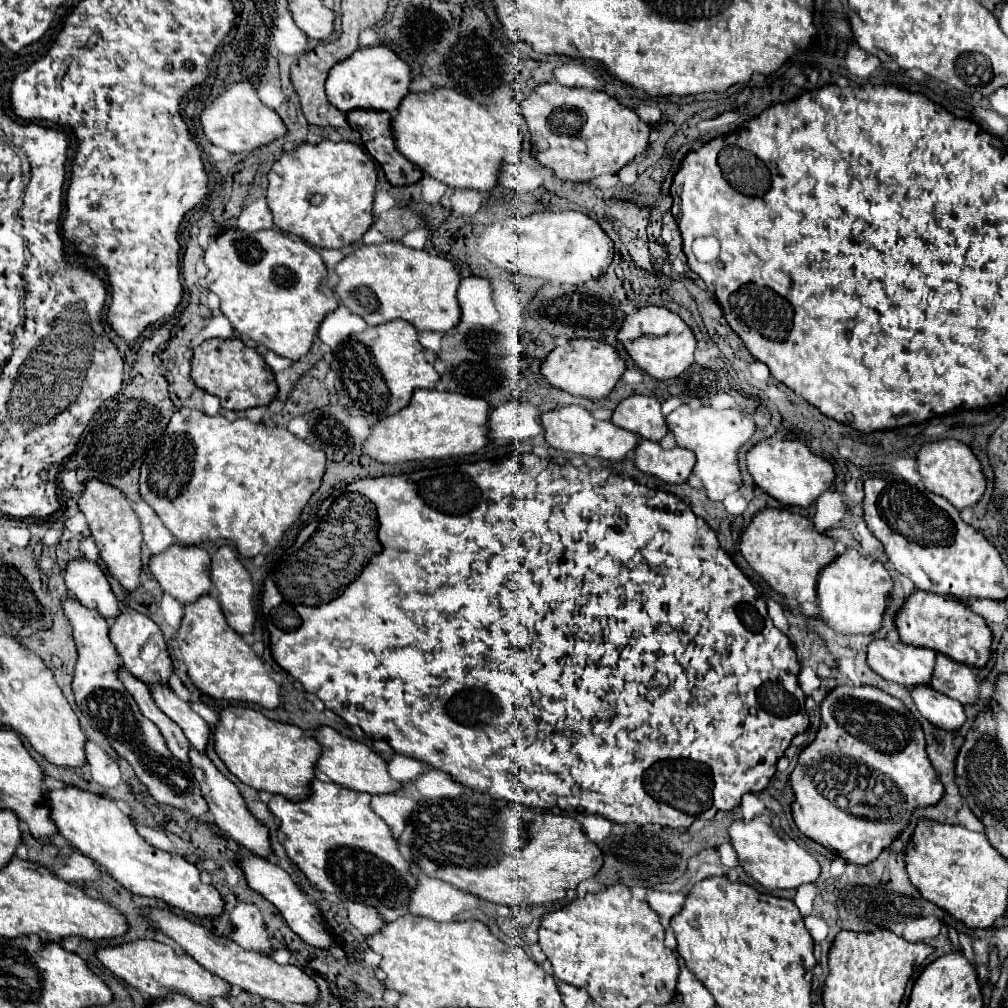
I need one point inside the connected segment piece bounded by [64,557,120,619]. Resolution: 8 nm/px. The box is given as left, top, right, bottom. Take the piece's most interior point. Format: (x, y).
(84, 579)

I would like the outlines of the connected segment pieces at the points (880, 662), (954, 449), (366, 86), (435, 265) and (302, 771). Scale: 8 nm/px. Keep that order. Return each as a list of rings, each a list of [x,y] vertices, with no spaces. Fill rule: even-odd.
[[[874,639],[868,645],[870,669],[904,687],[930,683],[934,657],[932,649],[904,645],[902,641],[892,643],[888,639]]]
[[[940,439],[940,441],[924,443],[916,453],[916,463],[918,463],[918,473],[922,477],[924,487],[948,499],[956,509],[972,507],[986,489],[986,479],[980,471],[980,463],[970,451],[970,447],[964,445],[962,441]]]
[[[366,47],[352,53],[352,57],[336,63],[326,79],[328,101],[348,113],[352,109],[374,109],[374,111],[394,111],[400,99],[408,93],[410,67],[388,47]]]
[[[384,241],[380,245],[362,245],[360,249],[346,255],[336,265],[334,271],[338,275],[334,293],[338,295],[340,303],[344,307],[348,307],[354,315],[360,315],[368,325],[380,325],[380,323],[386,323],[392,319],[404,319],[404,321],[412,323],[416,329],[446,333],[460,319],[458,301],[456,301],[460,275],[454,269],[454,263],[450,263],[444,257],[430,255],[428,251],[410,249],[400,241]]]
[[[228,705],[220,711],[220,721],[214,727],[214,749],[228,771],[242,783],[292,801],[308,795],[308,781],[314,777],[314,763],[320,755],[316,739],[300,727],[272,721],[256,709],[238,705]]]

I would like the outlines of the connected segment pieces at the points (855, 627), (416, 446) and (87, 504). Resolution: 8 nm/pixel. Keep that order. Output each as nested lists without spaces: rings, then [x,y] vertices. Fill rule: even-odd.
[[[846,549],[820,571],[816,589],[820,615],[816,619],[836,633],[874,633],[882,627],[880,619],[890,591],[892,577],[880,561],[874,557],[864,557],[856,549]]]
[[[416,389],[408,407],[400,409],[396,415],[388,415],[370,427],[370,435],[362,445],[362,451],[382,463],[404,463],[404,461],[422,461],[422,459],[442,459],[452,455],[470,455],[486,445],[488,433],[488,403],[484,399],[466,397],[450,391],[436,389]]]
[[[90,479],[84,487],[84,493],[78,499],[78,507],[84,513],[90,533],[96,541],[96,547],[100,551],[100,559],[108,567],[110,575],[120,581],[120,585],[128,591],[136,589],[140,585],[142,577],[142,563],[140,563],[140,545],[142,545],[142,531],[140,531],[140,519],[132,509],[132,503],[128,497],[108,485],[100,479]]]

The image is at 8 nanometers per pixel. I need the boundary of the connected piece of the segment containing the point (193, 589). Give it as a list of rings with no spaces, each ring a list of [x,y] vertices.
[[[174,543],[166,551],[162,551],[158,555],[152,555],[148,567],[150,567],[152,575],[158,579],[158,583],[162,585],[162,591],[172,595],[180,603],[192,603],[200,595],[210,593],[210,587],[212,587],[212,581],[210,581],[210,555],[198,545]]]

